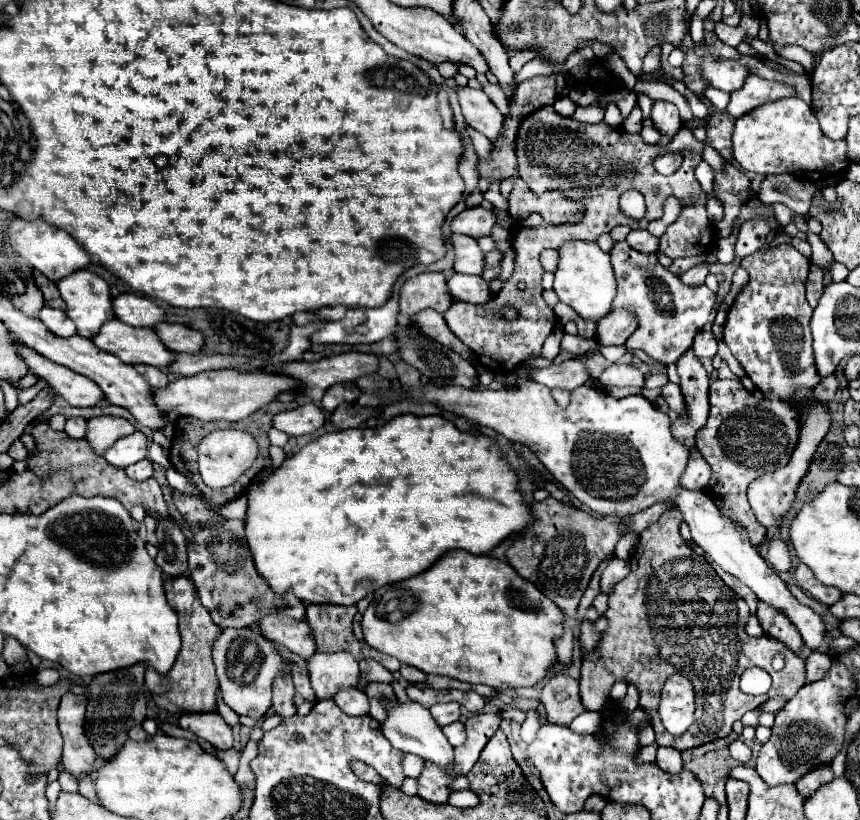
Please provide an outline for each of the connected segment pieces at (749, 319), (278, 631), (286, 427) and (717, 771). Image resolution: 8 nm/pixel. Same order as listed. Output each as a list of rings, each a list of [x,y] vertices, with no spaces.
[[[781,244],[777,248],[757,252],[755,256],[745,256],[741,266],[747,268],[751,278],[727,312],[723,342],[729,346],[747,376],[753,380],[755,388],[761,390],[765,398],[787,400],[795,404],[795,410],[799,412],[799,440],[789,464],[749,484],[749,504],[769,536],[767,560],[775,572],[789,572],[793,568],[791,552],[781,538],[779,526],[791,512],[795,490],[805,478],[817,446],[831,428],[829,406],[817,404],[813,398],[813,388],[821,382],[821,376],[817,374],[811,348],[813,338],[809,320],[813,308],[805,300],[805,280],[811,268],[811,260],[799,254],[793,246]]]
[[[271,614],[259,622],[259,628],[265,638],[283,644],[291,652],[295,652],[299,658],[313,656],[315,652],[313,630],[307,620],[295,620],[281,614]]]
[[[305,402],[293,410],[281,412],[273,418],[273,428],[289,434],[289,436],[301,436],[301,434],[311,434],[317,428],[321,428],[325,422],[323,412],[313,404]]]
[[[723,748],[723,750],[717,750],[717,752],[709,752],[701,758],[693,758],[689,764],[685,764],[685,770],[693,772],[697,776],[697,780],[703,786],[705,796],[709,798],[717,780],[729,776],[731,768],[735,768],[735,766],[737,766],[737,762],[731,758],[729,750]]]

